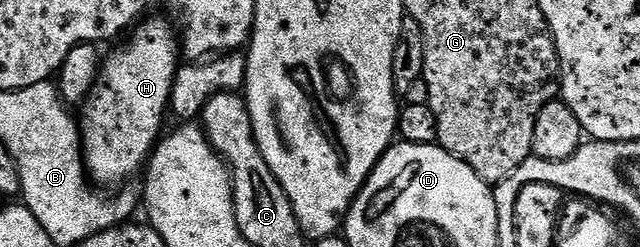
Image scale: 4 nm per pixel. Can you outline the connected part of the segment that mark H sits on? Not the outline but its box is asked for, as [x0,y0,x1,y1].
[81,16,181,188]

